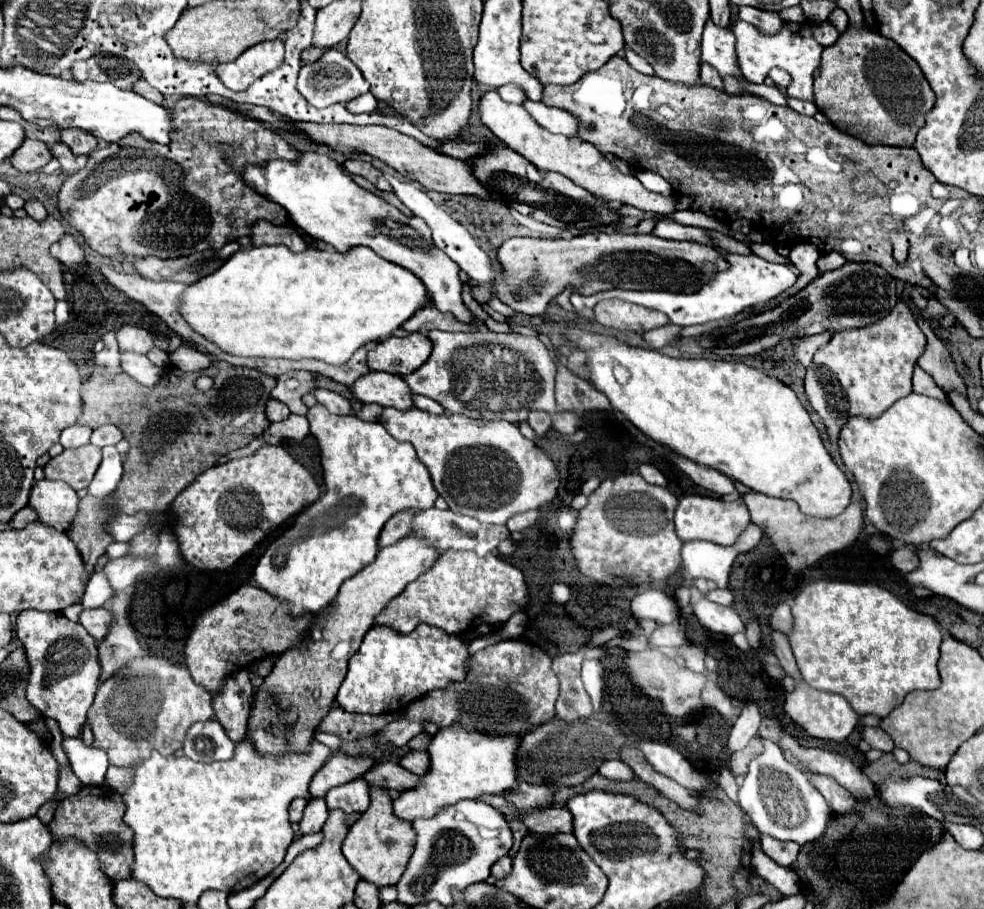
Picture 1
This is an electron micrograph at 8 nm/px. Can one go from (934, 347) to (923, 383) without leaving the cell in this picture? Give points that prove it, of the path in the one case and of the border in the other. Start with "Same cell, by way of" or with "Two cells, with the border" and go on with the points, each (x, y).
Two cells, with the border (917, 366), (922, 367), (922, 369), (924, 369), (926, 373), (929, 373), (934, 378), (934, 381), (947, 394)

